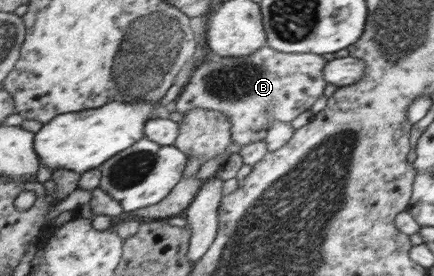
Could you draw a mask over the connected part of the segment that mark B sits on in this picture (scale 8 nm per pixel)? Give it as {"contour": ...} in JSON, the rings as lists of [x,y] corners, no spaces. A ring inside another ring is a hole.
{"contour":[[[266,46],[248,57],[222,57],[211,52],[199,63],[196,63],[187,75],[184,86],[176,101],[175,109],[181,115],[195,111],[195,109],[209,109],[223,113],[232,122],[232,138],[239,146],[266,139],[268,129],[273,119],[281,122],[291,122],[297,116],[309,110],[315,99],[323,93],[325,79],[324,66],[327,61],[313,53],[283,53]]]}

